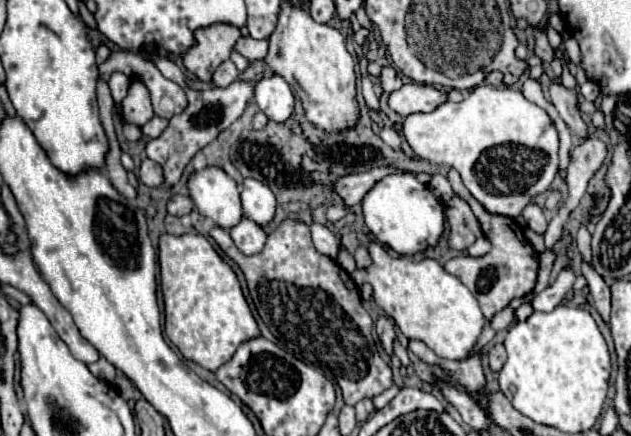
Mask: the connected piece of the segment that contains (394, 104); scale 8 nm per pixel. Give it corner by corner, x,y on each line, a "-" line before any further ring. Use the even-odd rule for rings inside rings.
404,84
400,90
388,94
388,106
402,118
414,112
432,112
446,100
444,90
426,84

